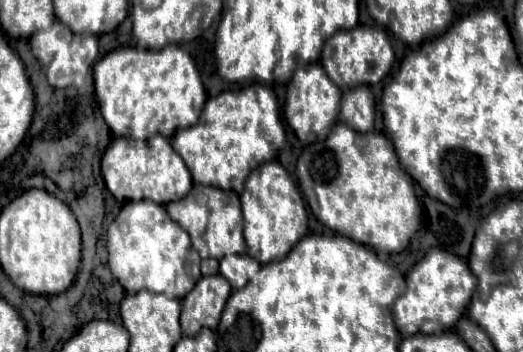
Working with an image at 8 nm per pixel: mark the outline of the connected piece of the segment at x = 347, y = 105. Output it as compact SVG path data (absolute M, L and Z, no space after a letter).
M358 86L342 94L340 120L356 132L368 132L374 126L374 96L368 86Z

